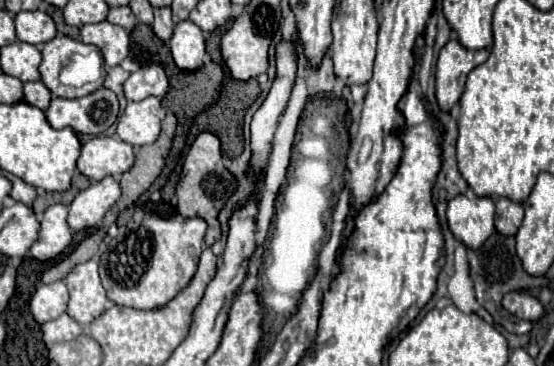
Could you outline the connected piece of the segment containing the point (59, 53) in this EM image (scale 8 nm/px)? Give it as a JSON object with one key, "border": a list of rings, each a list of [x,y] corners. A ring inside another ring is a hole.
{"border":[[[57,34],[53,40],[45,42],[43,62],[39,66],[39,72],[41,72],[41,80],[51,90],[53,96],[61,96],[61,98],[81,98],[81,96],[87,96],[91,92],[95,92],[103,84],[103,78],[97,80],[97,82],[85,84],[81,88],[63,86],[59,82],[59,70],[73,56],[73,52],[93,52],[93,50],[95,50],[93,44],[83,44],[81,40],[69,38],[65,34]]]}

